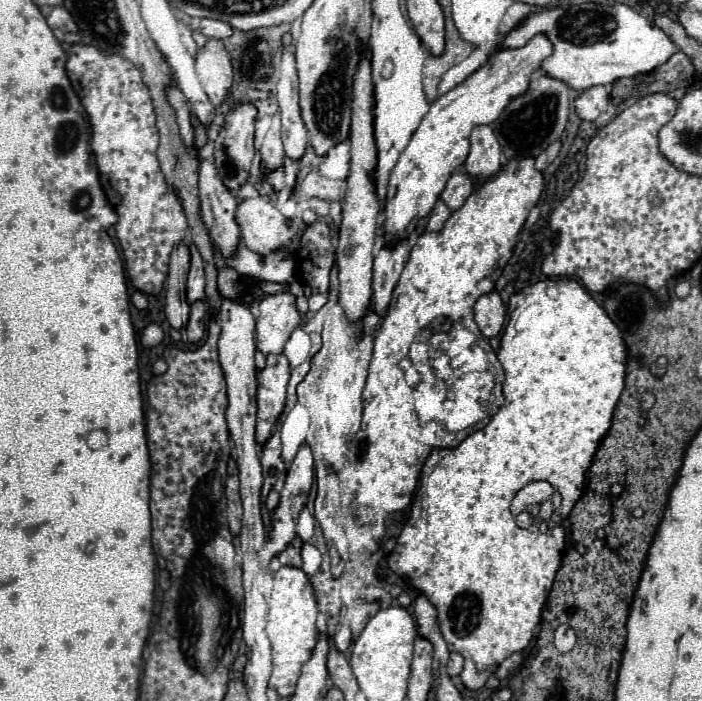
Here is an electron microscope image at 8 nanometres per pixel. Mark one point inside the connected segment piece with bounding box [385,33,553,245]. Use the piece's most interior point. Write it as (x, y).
(441, 143)

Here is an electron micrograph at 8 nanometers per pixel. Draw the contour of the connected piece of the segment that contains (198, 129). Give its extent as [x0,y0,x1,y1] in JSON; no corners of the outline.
[193,117,209,149]

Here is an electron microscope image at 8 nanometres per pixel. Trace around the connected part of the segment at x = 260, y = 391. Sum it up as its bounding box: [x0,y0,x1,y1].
[257,355,289,445]

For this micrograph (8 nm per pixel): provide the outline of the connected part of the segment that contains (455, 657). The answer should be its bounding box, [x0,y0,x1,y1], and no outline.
[447,653,463,677]

